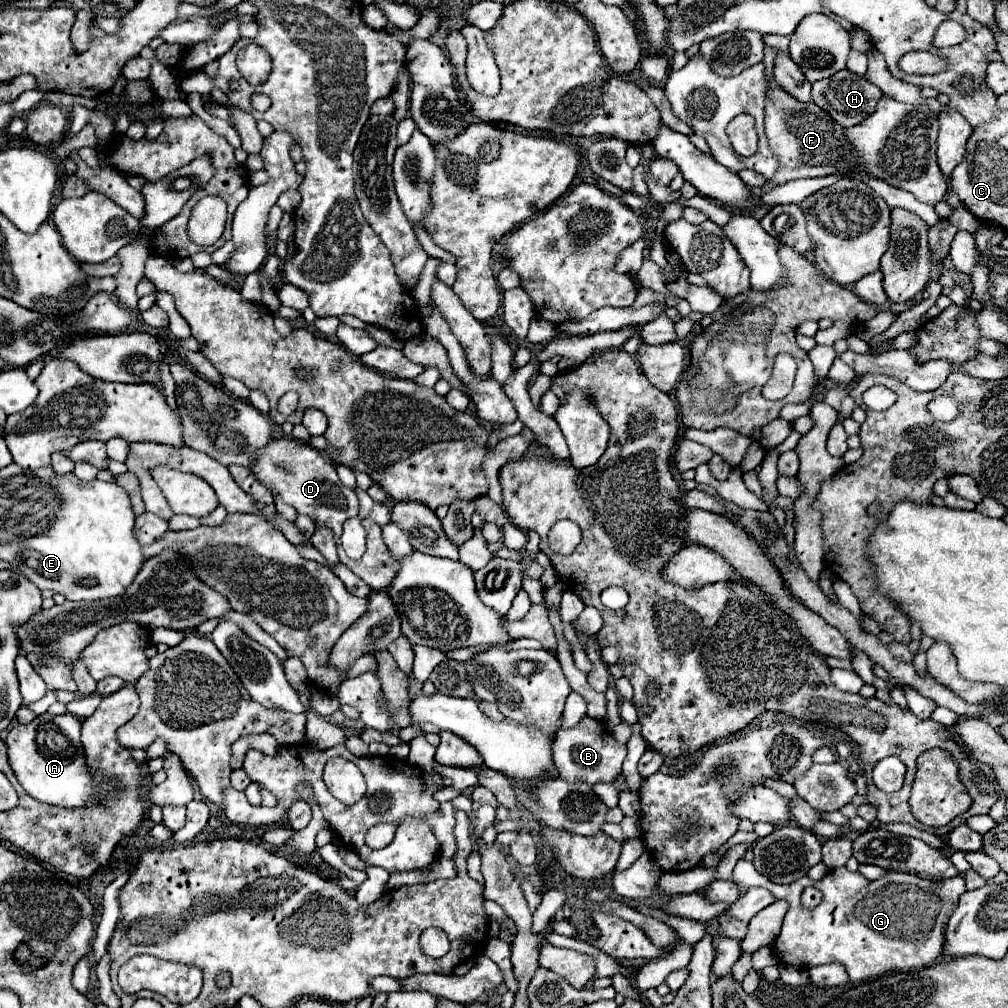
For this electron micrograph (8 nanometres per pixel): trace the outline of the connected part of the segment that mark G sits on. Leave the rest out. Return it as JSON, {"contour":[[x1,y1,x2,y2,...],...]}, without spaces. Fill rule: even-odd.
{"contour":[[743,859,737,863,737,883,745,887,765,887,775,899,789,903,781,933,773,943,773,951,781,963,807,969,839,963,855,985,895,971,917,971,941,957,943,929,959,897,965,893,963,877,929,881,919,875,889,871,883,879,867,881,861,873,847,871,847,867,829,871,821,881,801,877,789,885,775,885,765,879,753,863],[809,885,823,893,815,909,805,909,799,903,801,891]]}

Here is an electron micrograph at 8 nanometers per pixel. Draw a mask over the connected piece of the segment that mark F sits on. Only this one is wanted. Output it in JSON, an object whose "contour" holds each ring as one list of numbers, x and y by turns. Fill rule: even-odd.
{"contour":[[781,87,767,89,767,107,765,107,765,133,769,139,769,147,779,159,779,171,773,181,767,181,763,187,751,187,753,195,761,195,769,191,771,187,777,187,781,183,787,183,791,179,801,177,827,177,827,175,841,175,841,177,853,177,853,173,863,173,871,177,865,171,863,155,849,143,845,129,835,123,823,109,819,109,815,103,799,103,793,97,789,97]]}

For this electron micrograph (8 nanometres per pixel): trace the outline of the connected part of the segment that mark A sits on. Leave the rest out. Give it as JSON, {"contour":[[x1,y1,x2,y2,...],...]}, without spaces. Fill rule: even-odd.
{"contour":[[69,713,65,715,39,715,31,723,15,723,7,737,9,765,21,783,21,787,35,799,61,805,61,807,87,807,101,799,105,793,113,791,113,783,93,783,89,769,85,765,85,755,79,743,81,721]]}

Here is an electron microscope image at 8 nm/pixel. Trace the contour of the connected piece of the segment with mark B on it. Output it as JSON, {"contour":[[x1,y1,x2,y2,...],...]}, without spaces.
{"contour":[[583,717,573,729,557,731,553,739,553,761,559,769,559,777,565,781,585,781,589,785,601,781,615,781,621,775,621,763,627,755,627,745,617,743,603,725,591,717]]}

